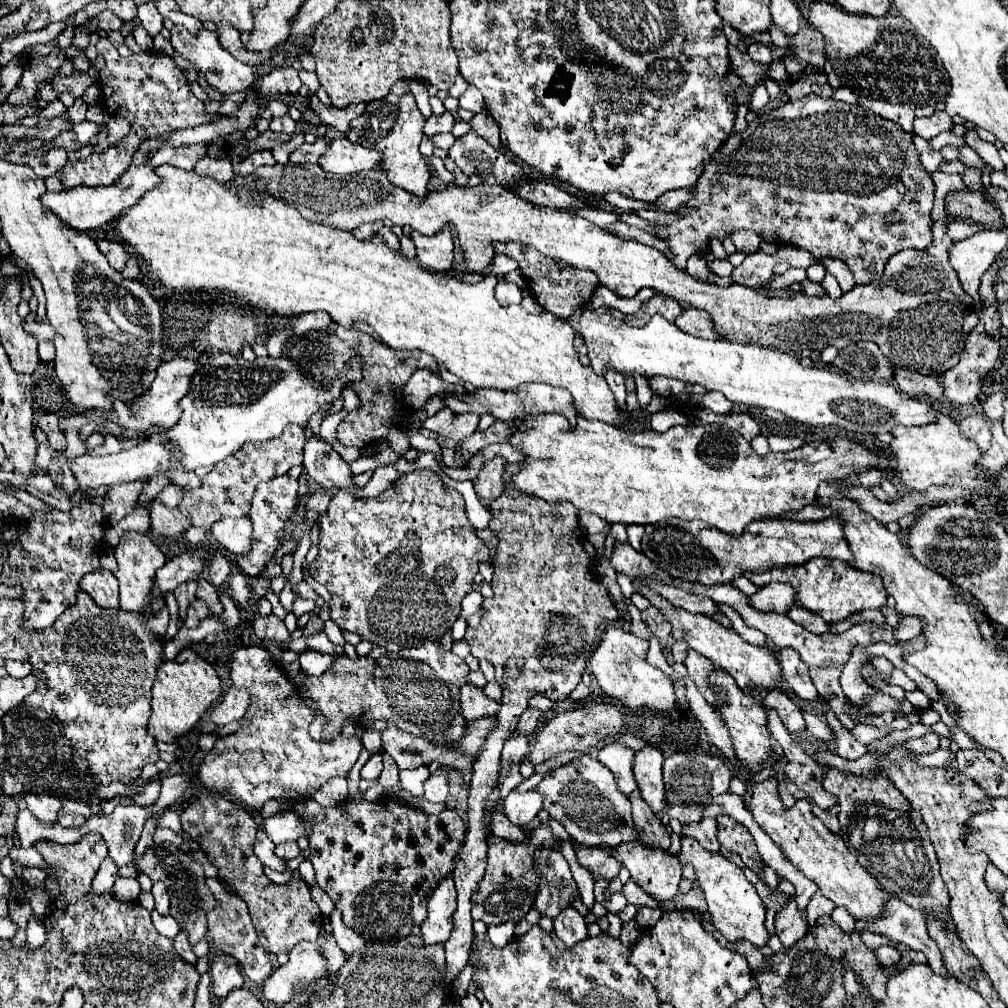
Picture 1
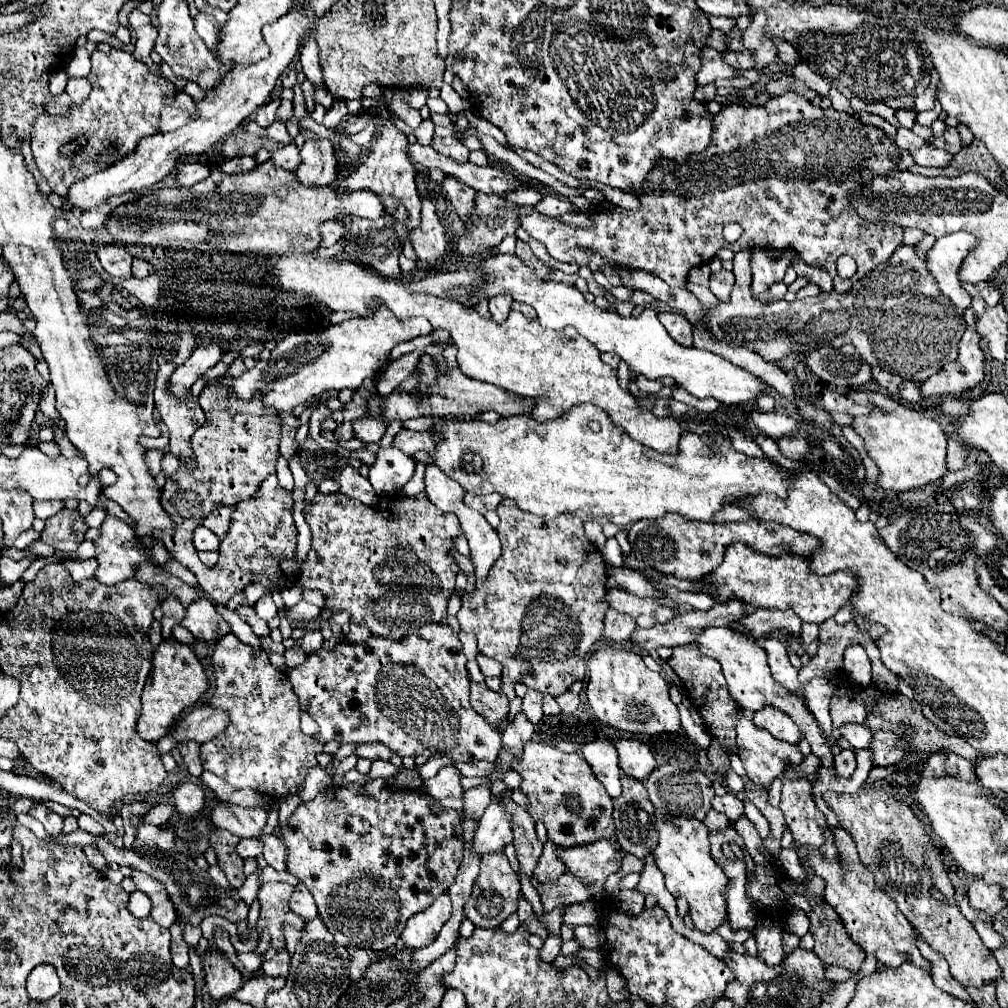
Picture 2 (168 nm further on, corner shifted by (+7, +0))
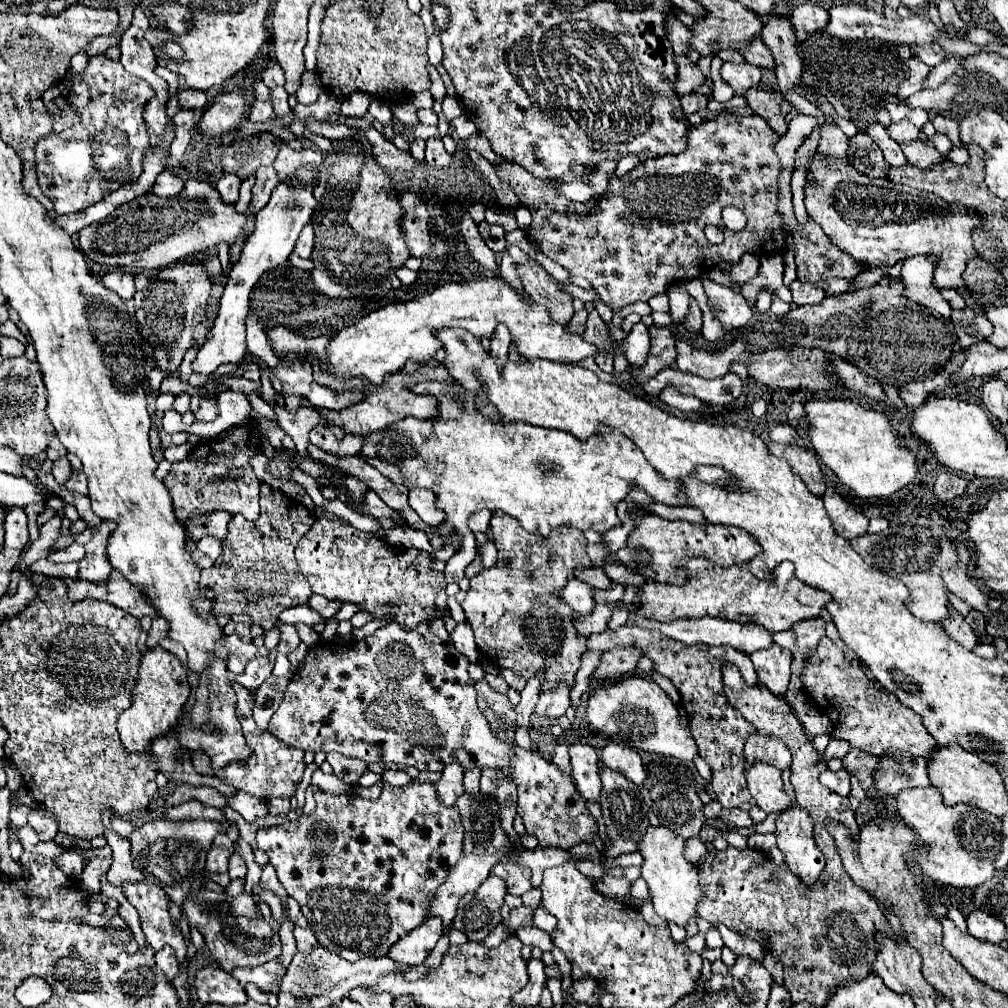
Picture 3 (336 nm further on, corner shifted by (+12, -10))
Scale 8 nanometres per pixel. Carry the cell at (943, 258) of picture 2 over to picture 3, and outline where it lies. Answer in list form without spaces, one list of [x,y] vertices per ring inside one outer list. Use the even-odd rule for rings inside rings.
[[[912,256],[904,260],[902,266],[902,282],[906,284],[904,296],[916,304],[922,304],[930,308],[932,312],[938,312],[940,316],[948,318],[952,308],[950,304],[940,296],[940,290],[932,284],[934,280],[934,268],[938,258],[936,256]]]

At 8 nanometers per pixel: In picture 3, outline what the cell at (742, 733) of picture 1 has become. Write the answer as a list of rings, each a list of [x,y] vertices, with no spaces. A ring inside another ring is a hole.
[[[746,762],[746,782],[756,804],[766,812],[783,812],[795,806],[784,791],[780,770],[766,762]]]

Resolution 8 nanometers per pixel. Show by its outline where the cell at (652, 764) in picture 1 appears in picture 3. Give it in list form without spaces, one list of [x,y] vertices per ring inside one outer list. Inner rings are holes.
[[[610,742],[604,750],[602,750],[602,762],[608,768],[614,768],[618,774],[626,776],[630,782],[634,784],[642,784],[646,780],[646,770],[642,766],[642,758],[638,756],[636,750]]]

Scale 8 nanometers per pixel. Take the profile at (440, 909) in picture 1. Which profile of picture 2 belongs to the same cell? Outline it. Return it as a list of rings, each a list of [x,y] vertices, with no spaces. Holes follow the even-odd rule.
[[[441,894],[425,912],[411,916],[411,922],[407,922],[401,934],[401,940],[405,942],[407,948],[427,946],[427,942],[435,940],[435,934],[439,934],[449,914],[451,914],[451,900],[447,898],[447,894]]]

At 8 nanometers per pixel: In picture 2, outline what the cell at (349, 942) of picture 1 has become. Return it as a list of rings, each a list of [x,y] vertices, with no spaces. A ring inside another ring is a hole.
[[[349,948],[349,954],[351,954],[351,970],[349,970],[351,980],[359,982],[361,978],[365,978],[365,972],[371,966],[373,960],[371,960],[371,956],[365,950],[351,950]]]

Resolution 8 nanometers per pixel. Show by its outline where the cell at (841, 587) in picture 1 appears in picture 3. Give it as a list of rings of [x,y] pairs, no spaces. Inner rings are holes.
[[[688,558],[680,562],[680,568],[688,572],[684,586],[646,582],[640,588],[640,612],[652,620],[674,620],[684,616],[714,616],[734,622],[756,622],[770,632],[792,630],[792,626],[804,618],[818,618],[830,602],[830,594],[816,590],[794,576],[792,564],[780,564],[772,578],[756,578],[746,564],[734,564],[722,568],[706,558]]]

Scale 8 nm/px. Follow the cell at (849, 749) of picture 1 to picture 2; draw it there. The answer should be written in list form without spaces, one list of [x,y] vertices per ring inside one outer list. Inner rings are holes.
[[[841,750],[835,758],[835,770],[843,778],[851,778],[855,772],[855,754],[851,750]]]

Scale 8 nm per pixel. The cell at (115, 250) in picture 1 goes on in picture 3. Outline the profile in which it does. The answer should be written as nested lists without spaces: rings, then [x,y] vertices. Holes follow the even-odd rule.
[[[112,270],[112,272],[106,272],[106,274],[100,274],[100,280],[106,288],[114,290],[124,300],[130,300],[134,296],[134,280],[132,280],[130,272]]]

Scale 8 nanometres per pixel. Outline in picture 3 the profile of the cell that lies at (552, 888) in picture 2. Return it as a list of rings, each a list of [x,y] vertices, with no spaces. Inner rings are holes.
[[[520,906],[520,908],[514,908],[512,910],[512,916],[508,920],[504,920],[504,924],[512,932],[516,932],[520,926],[532,926],[532,920],[534,920],[534,908]]]

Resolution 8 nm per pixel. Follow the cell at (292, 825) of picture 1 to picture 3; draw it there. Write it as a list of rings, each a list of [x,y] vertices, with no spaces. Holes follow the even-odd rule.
[[[154,820],[146,822],[144,826],[136,828],[128,840],[132,844],[132,856],[136,860],[136,866],[146,872],[156,884],[160,884],[172,902],[182,906],[182,900],[186,892],[190,892],[194,876],[198,872],[204,872],[206,854],[212,846],[212,840],[218,834],[226,834],[232,842],[240,838],[240,830],[236,822],[214,822],[214,820],[182,820],[182,822],[170,822],[170,820]]]

